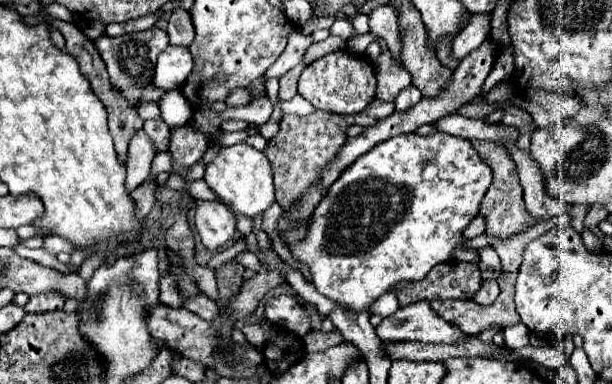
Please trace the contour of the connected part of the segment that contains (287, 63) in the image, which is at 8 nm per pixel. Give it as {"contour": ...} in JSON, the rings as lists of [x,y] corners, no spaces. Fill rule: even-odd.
{"contour":[[[299,31],[291,33],[285,51],[283,51],[281,57],[265,71],[263,81],[269,81],[269,79],[273,79],[273,77],[279,79],[279,77],[283,77],[289,69],[293,69],[297,63],[301,63],[303,55],[305,55],[305,51],[307,51],[307,47],[309,47],[311,43],[313,43],[313,37],[311,37],[311,35],[301,35]]]}

